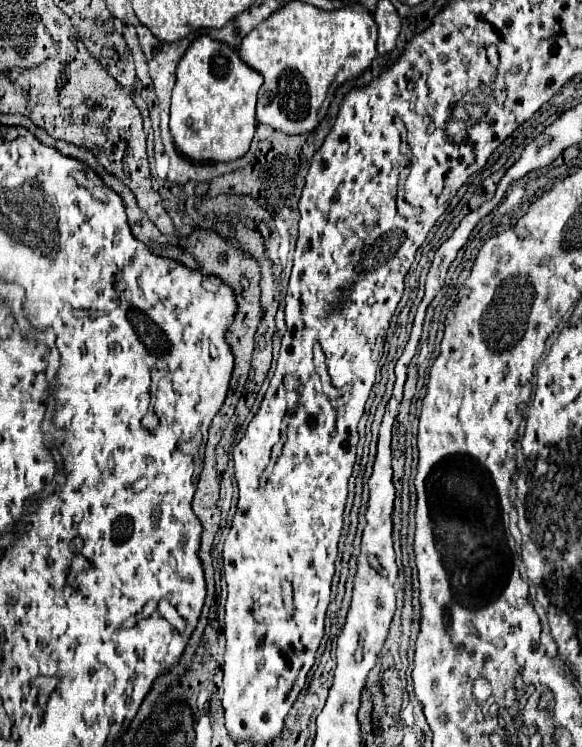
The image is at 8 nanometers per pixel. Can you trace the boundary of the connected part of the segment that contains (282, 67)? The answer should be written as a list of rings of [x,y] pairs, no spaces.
[[[294,1],[284,5],[278,13],[262,21],[258,29],[252,29],[238,49],[240,59],[258,71],[264,77],[264,83],[258,91],[258,105],[256,105],[256,117],[260,123],[270,125],[276,131],[282,133],[306,133],[316,129],[322,119],[322,111],[326,107],[326,101],[332,99],[334,91],[346,83],[348,79],[360,77],[377,56],[376,43],[378,27],[372,19],[372,15],[362,5],[342,7],[336,11],[318,11],[312,5]]]

